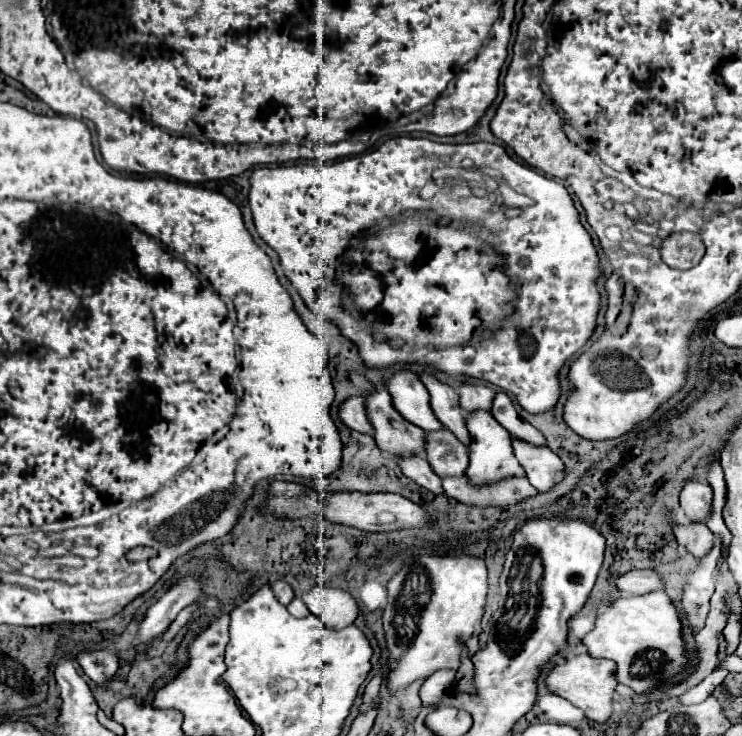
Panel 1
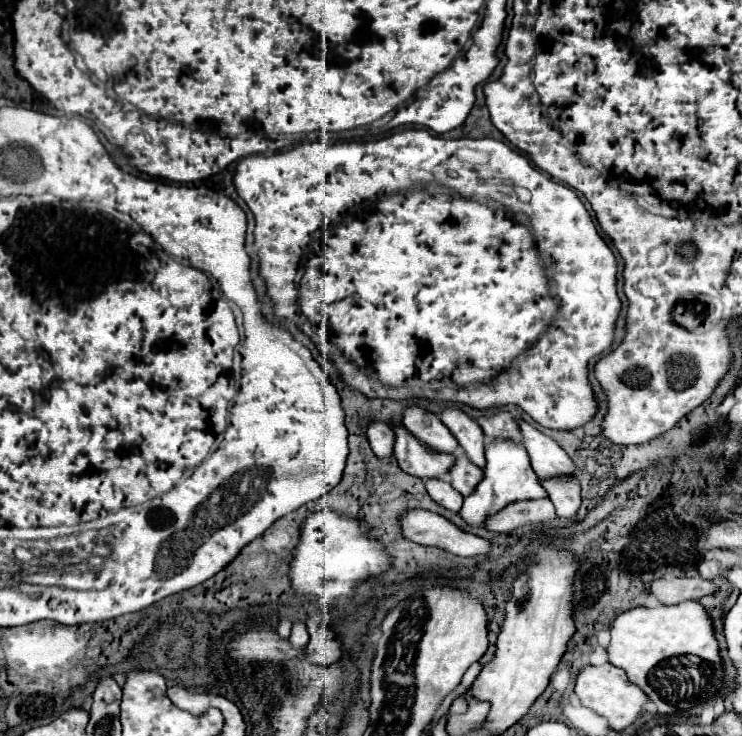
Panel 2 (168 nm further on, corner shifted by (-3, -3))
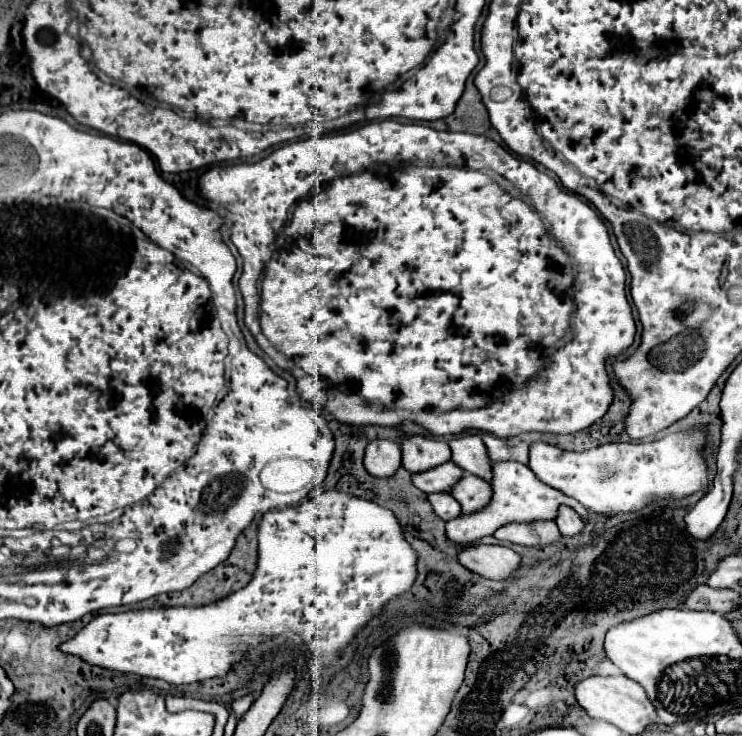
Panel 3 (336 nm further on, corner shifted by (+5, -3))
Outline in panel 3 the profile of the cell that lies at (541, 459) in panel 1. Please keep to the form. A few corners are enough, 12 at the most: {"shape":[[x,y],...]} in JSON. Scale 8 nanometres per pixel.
{"shape":[[559,509],[557,523],[561,535],[575,537],[585,525],[573,509]]}

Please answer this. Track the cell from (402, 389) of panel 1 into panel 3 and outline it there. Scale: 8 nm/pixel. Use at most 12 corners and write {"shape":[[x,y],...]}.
{"shape":[[409,437],[403,467],[423,473],[451,459],[447,443]]}

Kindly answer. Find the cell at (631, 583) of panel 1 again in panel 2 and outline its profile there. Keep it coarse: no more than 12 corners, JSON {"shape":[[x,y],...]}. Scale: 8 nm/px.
{"shape":[[657,579],[649,593],[675,605],[715,593],[705,579]]}

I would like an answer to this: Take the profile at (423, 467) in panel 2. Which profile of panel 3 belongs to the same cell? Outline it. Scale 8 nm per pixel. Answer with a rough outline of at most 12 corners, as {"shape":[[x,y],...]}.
{"shape":[[449,461],[413,475],[425,493],[449,493],[463,469]]}

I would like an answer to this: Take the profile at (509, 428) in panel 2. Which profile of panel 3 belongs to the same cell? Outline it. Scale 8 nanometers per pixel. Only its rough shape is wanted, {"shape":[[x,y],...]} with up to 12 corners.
{"shape":[[485,433],[493,463],[517,461],[527,465],[529,445]]}

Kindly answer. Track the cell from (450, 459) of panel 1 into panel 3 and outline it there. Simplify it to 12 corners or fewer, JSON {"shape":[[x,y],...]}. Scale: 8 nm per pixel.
{"shape":[[465,473],[451,495],[463,513],[489,505],[493,489],[487,481]]}

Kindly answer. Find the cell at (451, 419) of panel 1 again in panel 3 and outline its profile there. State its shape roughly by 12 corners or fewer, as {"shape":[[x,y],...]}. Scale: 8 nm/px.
{"shape":[[481,435],[449,441],[453,461],[491,481],[493,463]]}

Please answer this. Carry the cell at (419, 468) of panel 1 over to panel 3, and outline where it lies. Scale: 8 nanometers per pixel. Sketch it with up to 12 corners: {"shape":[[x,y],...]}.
{"shape":[[431,493],[435,513],[443,521],[461,515],[461,505],[451,493]]}

